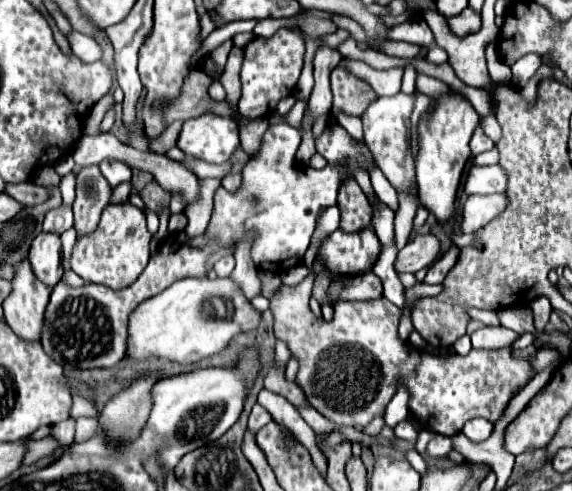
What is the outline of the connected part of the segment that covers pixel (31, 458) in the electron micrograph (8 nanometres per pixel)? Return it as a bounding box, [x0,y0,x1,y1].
[24,436,62,464]

